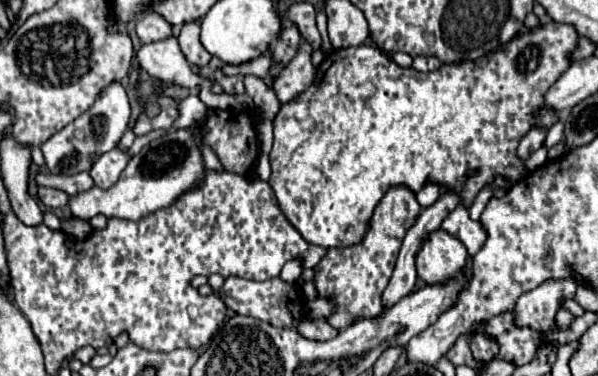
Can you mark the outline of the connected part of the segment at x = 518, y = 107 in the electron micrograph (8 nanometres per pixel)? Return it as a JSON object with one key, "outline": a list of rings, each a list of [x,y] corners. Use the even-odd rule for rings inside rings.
{"outline":[[[550,22],[550,24],[534,28],[532,32],[524,32],[520,36],[516,36],[514,40],[508,42],[508,54],[506,52],[494,52],[488,58],[488,62],[482,64],[482,66],[478,66],[478,62],[476,64],[462,62],[460,66],[458,64],[444,64],[438,70],[426,72],[426,74],[422,74],[414,68],[400,68],[394,60],[390,60],[386,54],[382,54],[374,46],[362,44],[362,46],[350,46],[350,48],[334,50],[318,66],[312,86],[308,86],[302,94],[298,94],[288,104],[282,104],[280,112],[272,120],[272,124],[274,124],[274,144],[272,144],[272,152],[270,152],[272,176],[270,176],[268,184],[272,186],[272,190],[276,194],[276,200],[278,200],[278,206],[282,210],[282,214],[288,218],[288,222],[296,230],[300,230],[300,234],[306,242],[316,244],[316,246],[324,246],[324,248],[344,248],[344,246],[350,246],[350,244],[356,244],[356,242],[362,240],[362,236],[366,234],[366,228],[368,228],[368,220],[370,220],[376,204],[380,202],[380,198],[384,196],[384,192],[390,186],[402,184],[402,186],[408,186],[412,192],[418,192],[426,182],[436,182],[440,186],[446,184],[446,188],[454,188],[462,196],[464,206],[470,206],[474,196],[480,192],[480,188],[484,184],[488,184],[496,174],[500,174],[508,180],[518,180],[520,176],[516,176],[516,146],[518,146],[520,138],[532,126],[550,128],[558,120],[556,112],[546,112],[544,110],[544,94],[554,84],[554,80],[558,80],[558,76],[570,66],[568,54],[574,50],[576,40],[578,40],[578,34],[570,24]],[[470,170],[478,170],[474,178],[466,178],[466,174]]]}

